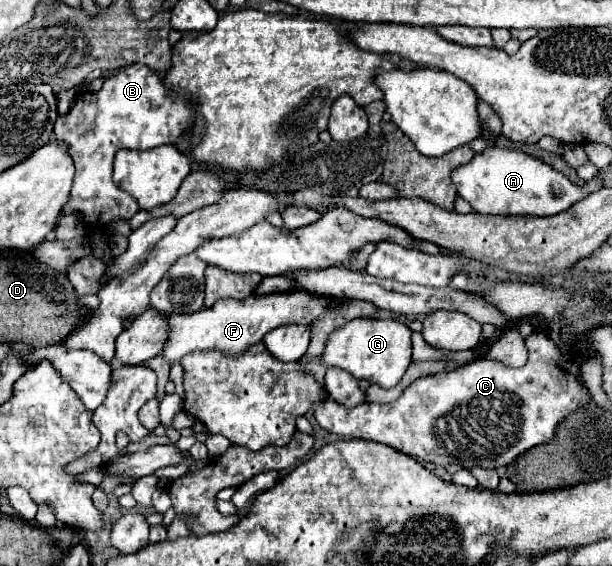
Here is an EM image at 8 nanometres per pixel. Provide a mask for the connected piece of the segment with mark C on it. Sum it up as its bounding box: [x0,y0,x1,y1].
[315,332,591,468]

